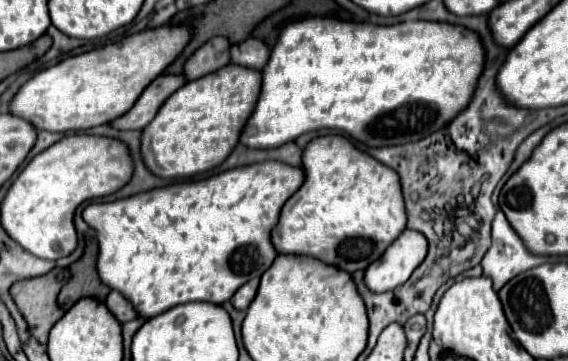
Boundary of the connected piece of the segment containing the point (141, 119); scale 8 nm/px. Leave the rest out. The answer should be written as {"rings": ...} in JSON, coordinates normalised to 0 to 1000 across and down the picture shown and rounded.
{"rings":[[[282,208],[282,213],[275,213],[250,252],[250,263],[236,285],[236,296],[225,313],[218,313],[215,324],[208,324],[204,335],[197,335],[194,346],[201,357],[211,357],[211,363],[246,363],[250,352],[257,352],[257,341],[264,341],[264,330],[271,330],[282,291],[310,247],[317,247],[324,230],[327,230],[327,219],[320,219],[320,208]]]}

